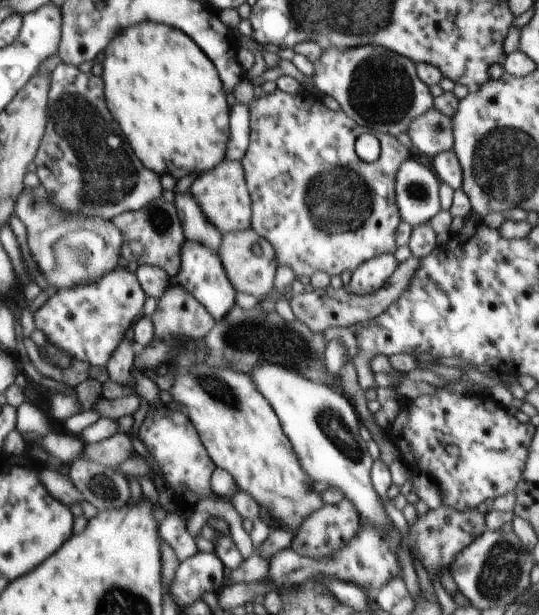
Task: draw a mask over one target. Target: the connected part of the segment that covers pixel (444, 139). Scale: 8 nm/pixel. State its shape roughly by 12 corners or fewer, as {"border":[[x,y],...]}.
{"border":[[436,107],[412,120],[415,150],[436,156],[453,148],[449,118]]}

